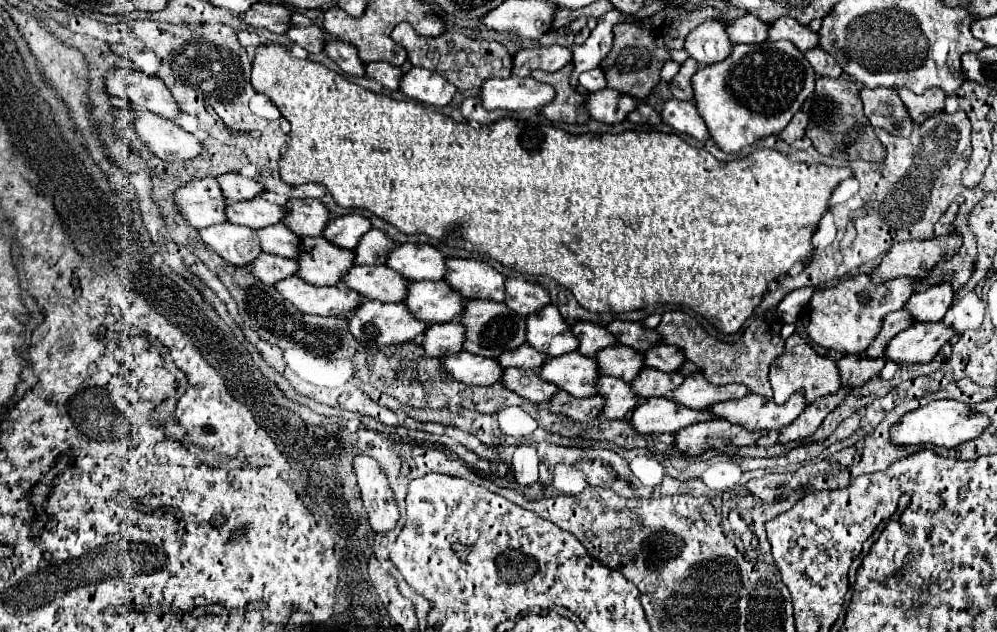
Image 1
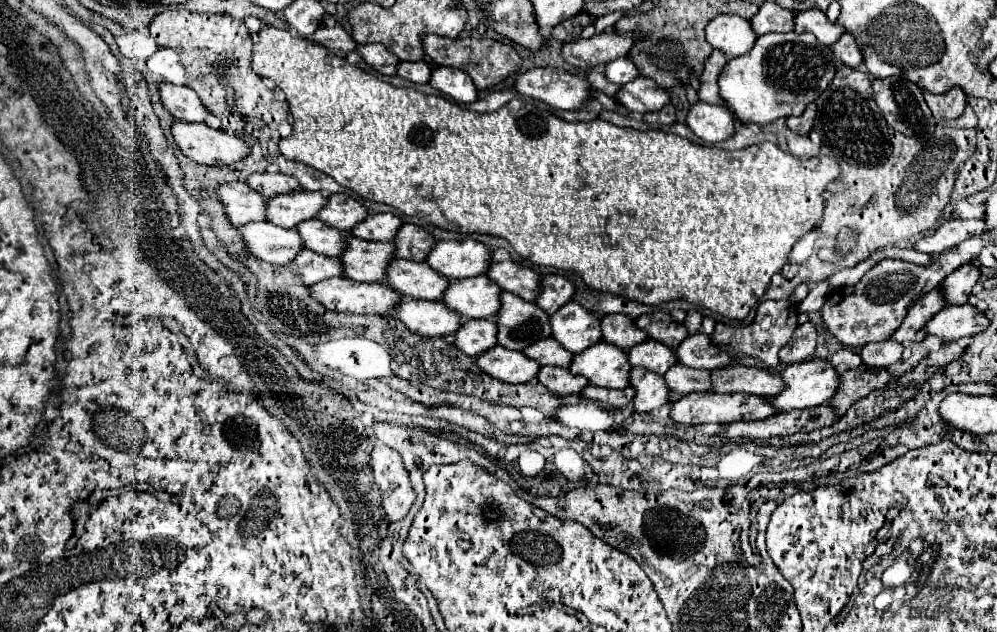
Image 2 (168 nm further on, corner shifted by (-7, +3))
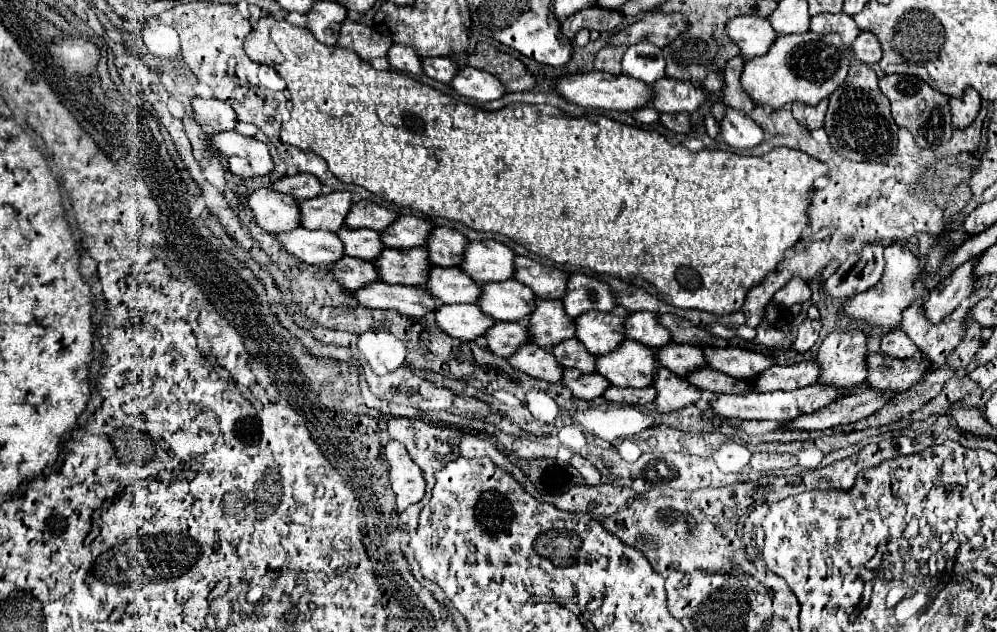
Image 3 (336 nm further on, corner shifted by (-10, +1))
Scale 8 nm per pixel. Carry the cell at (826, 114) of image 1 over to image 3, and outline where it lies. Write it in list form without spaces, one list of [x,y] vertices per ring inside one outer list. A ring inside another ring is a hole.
[[[851,62],[847,80],[831,94],[829,110],[825,116],[825,130],[831,148],[855,162],[885,162],[897,152],[897,124],[891,116],[891,106],[879,90],[875,70],[863,62]]]

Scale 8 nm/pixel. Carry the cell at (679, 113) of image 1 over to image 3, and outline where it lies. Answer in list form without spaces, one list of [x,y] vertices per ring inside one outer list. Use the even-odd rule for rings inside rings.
[[[727,108],[727,114],[721,120],[721,136],[725,144],[739,150],[749,150],[765,140],[765,130],[747,114]]]

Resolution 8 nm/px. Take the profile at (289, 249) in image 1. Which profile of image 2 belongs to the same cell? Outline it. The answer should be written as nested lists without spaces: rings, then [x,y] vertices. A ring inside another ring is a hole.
[[[316,218],[298,224],[296,232],[302,236],[304,248],[322,256],[340,256],[340,252],[346,248],[344,238],[350,236],[350,232],[334,230]]]

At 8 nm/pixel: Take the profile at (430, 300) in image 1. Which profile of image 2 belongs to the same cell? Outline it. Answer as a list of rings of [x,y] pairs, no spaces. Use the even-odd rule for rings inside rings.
[[[480,274],[466,280],[450,280],[440,302],[464,320],[490,318],[498,312],[500,292],[492,280]]]

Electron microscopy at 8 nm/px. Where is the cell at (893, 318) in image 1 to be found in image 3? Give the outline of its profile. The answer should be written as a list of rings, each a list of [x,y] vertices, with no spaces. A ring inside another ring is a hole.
[[[977,258],[973,262],[965,262],[937,286],[937,290],[929,292],[929,300],[925,302],[925,316],[931,322],[941,322],[943,318],[951,316],[951,312],[961,304],[963,298],[967,298],[977,284],[977,278],[973,274],[973,266],[977,264]]]

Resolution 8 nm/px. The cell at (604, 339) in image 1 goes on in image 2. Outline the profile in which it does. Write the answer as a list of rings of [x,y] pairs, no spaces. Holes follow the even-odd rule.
[[[608,314],[600,320],[602,328],[602,340],[608,344],[614,344],[622,350],[628,350],[636,346],[638,342],[644,342],[648,336],[644,330],[638,330],[632,320],[624,314]]]

